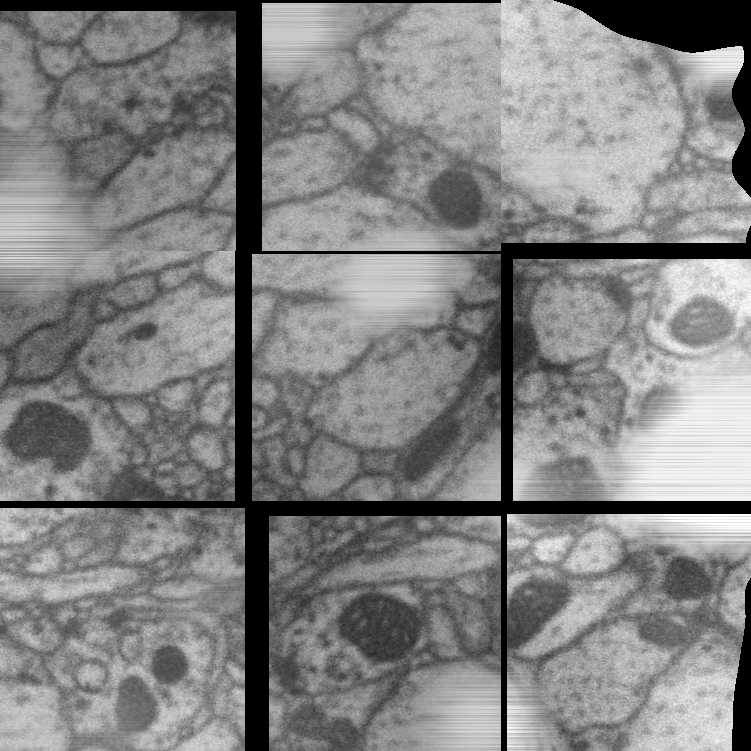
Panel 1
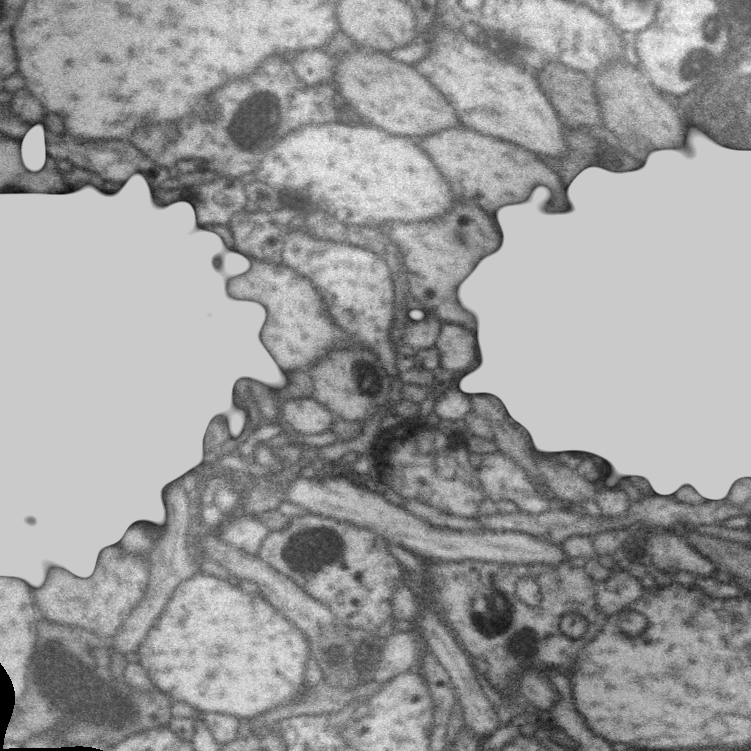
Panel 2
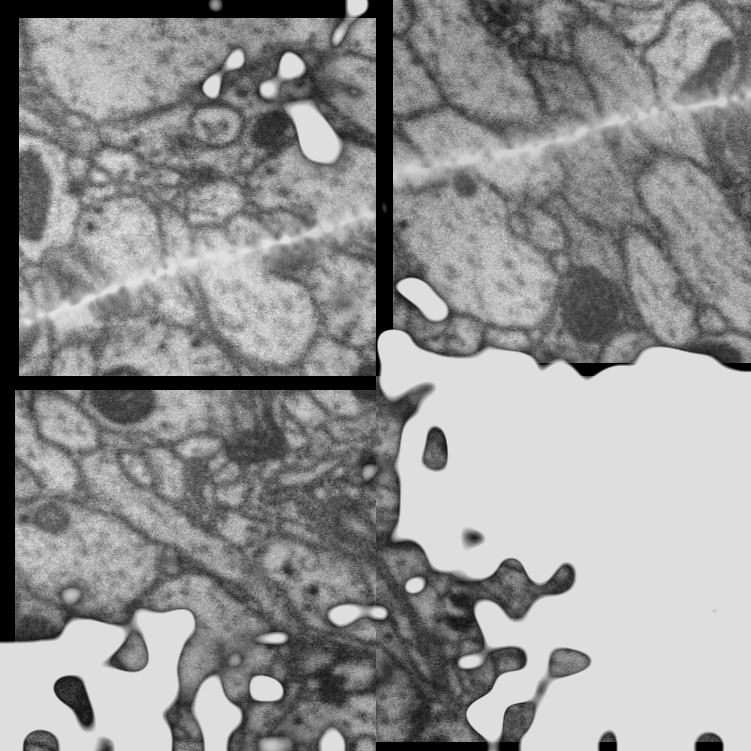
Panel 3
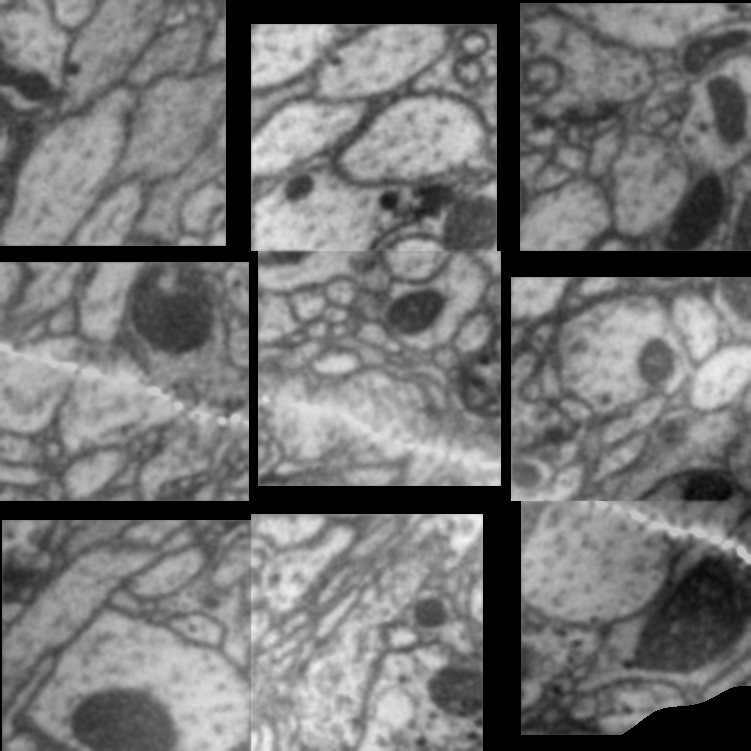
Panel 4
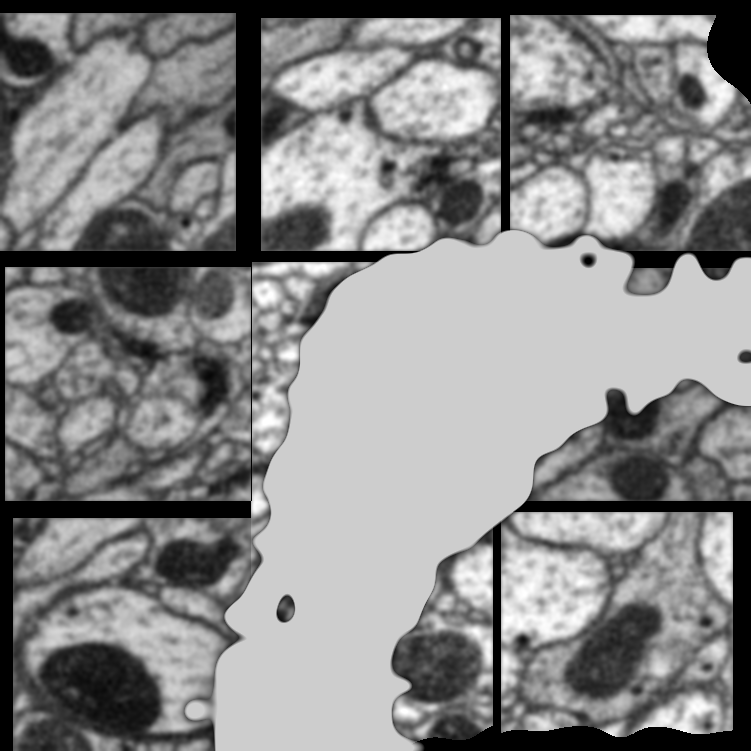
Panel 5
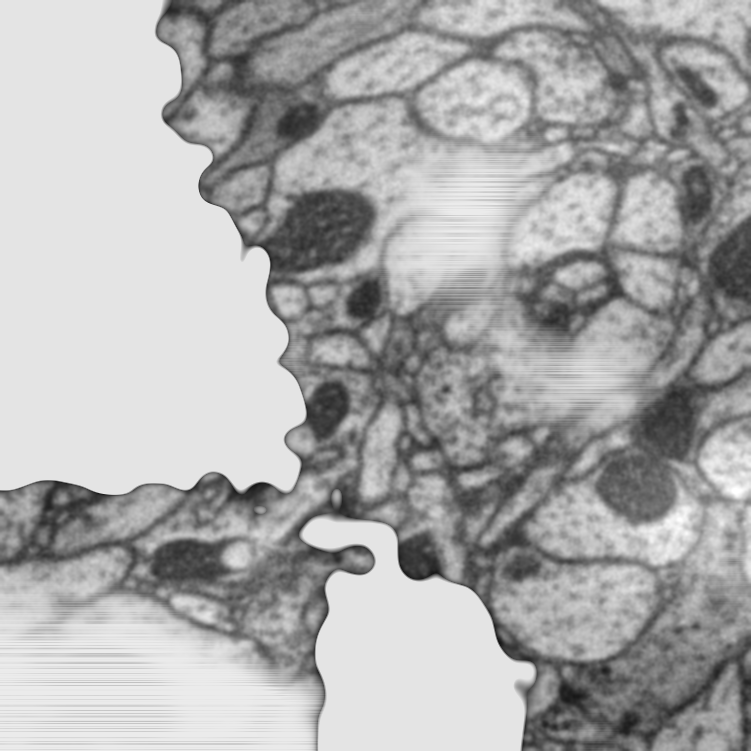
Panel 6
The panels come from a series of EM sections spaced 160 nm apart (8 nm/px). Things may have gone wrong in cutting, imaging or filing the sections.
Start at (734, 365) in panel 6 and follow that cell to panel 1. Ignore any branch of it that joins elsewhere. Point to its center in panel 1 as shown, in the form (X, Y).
(598, 552)

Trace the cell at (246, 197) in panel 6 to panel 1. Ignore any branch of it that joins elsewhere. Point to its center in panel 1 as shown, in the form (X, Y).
(131, 293)

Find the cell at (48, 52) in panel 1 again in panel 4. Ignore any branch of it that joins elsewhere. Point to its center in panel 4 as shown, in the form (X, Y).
(71, 11)

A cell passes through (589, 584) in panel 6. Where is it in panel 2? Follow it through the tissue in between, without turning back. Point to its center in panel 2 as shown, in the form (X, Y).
(227, 652)

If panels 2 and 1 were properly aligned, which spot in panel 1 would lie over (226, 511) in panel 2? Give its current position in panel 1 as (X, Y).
(468, 590)

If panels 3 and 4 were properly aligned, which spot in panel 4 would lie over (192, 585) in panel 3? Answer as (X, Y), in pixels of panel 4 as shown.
(579, 513)

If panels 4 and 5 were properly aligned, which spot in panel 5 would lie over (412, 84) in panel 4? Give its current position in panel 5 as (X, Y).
(412, 61)

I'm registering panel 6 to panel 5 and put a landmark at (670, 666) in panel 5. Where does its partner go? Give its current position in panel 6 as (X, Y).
(700, 694)

